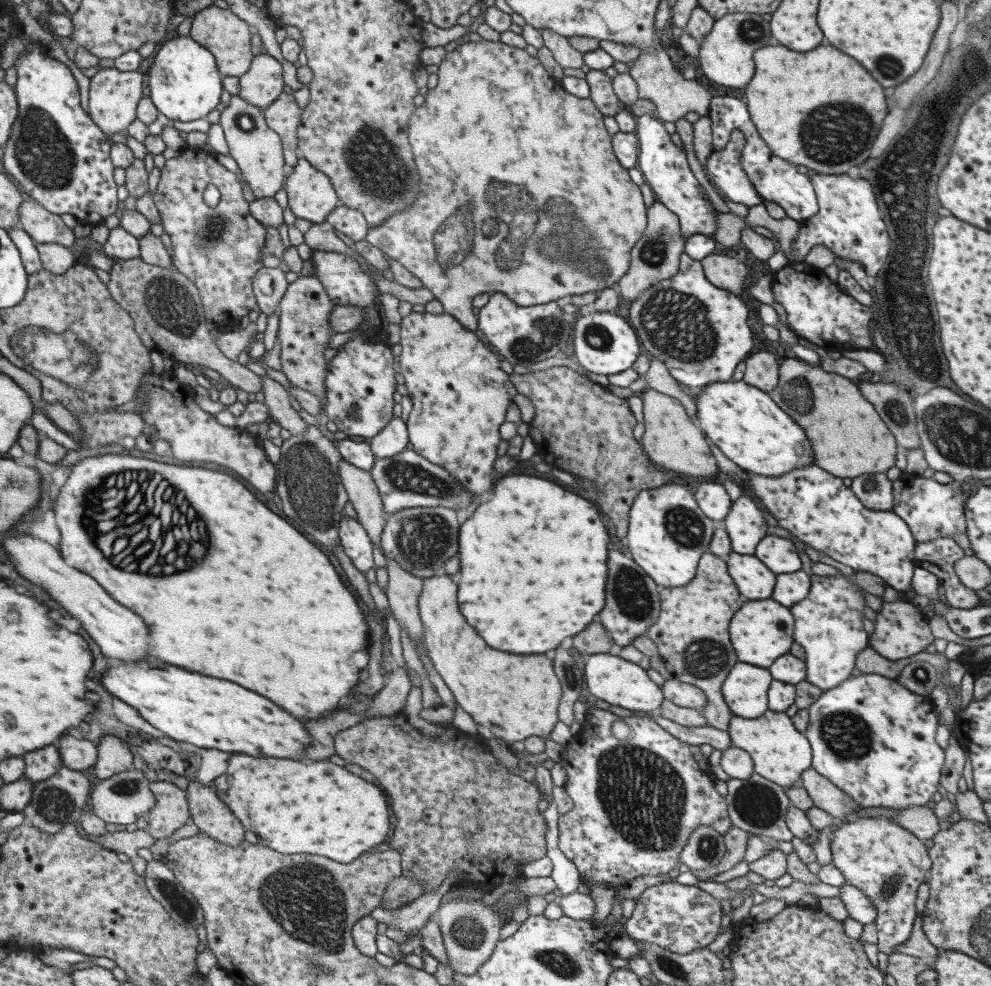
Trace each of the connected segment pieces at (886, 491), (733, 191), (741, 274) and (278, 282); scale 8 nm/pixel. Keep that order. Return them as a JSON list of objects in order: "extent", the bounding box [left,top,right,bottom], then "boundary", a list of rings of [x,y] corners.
[{"extent":[847,473,893,511],"boundary":[[[865,473],[847,481],[851,492],[865,505],[874,511],[891,511],[893,506],[892,482],[885,473]]]},{"extent":[703,130,763,207],"boundary":[[[734,130],[727,144],[707,157],[703,174],[707,179],[711,179],[731,202],[751,207],[763,200],[741,170],[739,155],[743,145],[744,136],[738,130]]]},{"extent":[700,247,747,295],"boundary":[[[740,247],[730,254],[709,254],[700,260],[704,277],[717,288],[739,295],[747,274],[747,251]]]},{"extent":[252,267,288,316],"boundary":[[[262,267],[255,274],[252,291],[258,306],[258,311],[265,316],[271,316],[277,311],[288,282],[285,273],[279,268],[269,269]]]}]

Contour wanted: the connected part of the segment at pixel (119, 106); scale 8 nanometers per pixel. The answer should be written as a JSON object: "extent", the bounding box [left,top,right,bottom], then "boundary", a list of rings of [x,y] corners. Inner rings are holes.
{"extent":[88,68,142,135],"boundary":[[[115,68],[99,69],[89,78],[88,116],[105,135],[126,129],[136,119],[135,108],[142,98],[141,83],[142,75],[139,72],[120,72]]]}

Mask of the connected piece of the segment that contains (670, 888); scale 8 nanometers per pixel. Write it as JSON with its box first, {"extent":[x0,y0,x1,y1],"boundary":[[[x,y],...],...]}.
{"extent":[625,881,722,954],"boundary":[[[676,881],[657,883],[647,887],[634,903],[631,915],[625,920],[625,934],[633,941],[649,942],[675,954],[687,954],[706,947],[719,932],[722,914],[718,899],[694,885]]]}

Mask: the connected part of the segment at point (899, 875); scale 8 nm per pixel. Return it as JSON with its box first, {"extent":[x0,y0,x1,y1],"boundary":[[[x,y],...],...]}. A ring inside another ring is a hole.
{"extent":[830,817,932,955],"boundary":[[[861,817],[856,820],[839,824],[839,827],[830,834],[831,864],[838,868],[845,878],[846,883],[861,889],[873,903],[877,916],[874,923],[877,930],[876,946],[879,952],[886,955],[895,953],[895,946],[903,944],[911,934],[915,913],[915,893],[919,884],[927,879],[927,872],[932,862],[928,857],[923,841],[919,840],[912,832],[906,831],[900,824],[887,817]]]}

